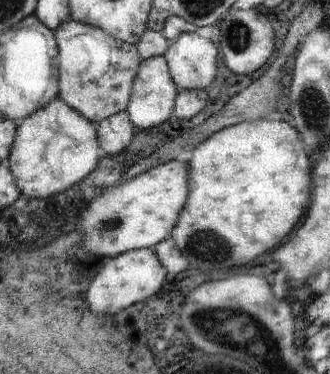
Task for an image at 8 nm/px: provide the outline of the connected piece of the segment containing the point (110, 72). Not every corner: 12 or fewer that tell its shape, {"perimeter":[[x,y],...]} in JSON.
{"perimeter":[[75,18],[55,34],[61,98],[95,124],[127,112],[139,48]]}

